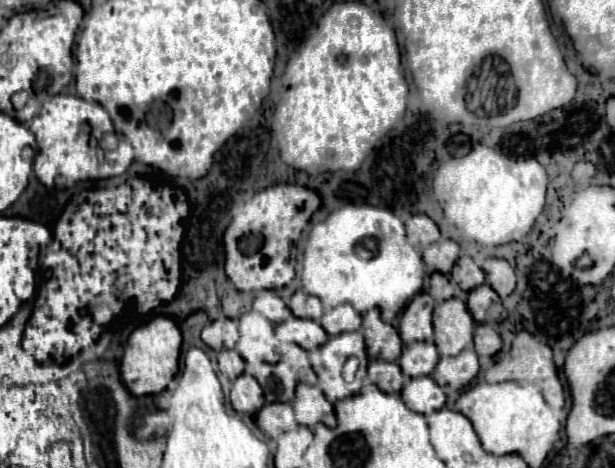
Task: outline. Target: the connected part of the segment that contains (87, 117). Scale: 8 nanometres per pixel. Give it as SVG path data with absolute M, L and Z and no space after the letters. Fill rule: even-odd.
M54 95L42 109L38 117L34 117L30 131L36 137L38 143L38 155L34 159L34 173L40 179L42 185L50 189L62 189L72 187L78 181L96 179L98 175L114 171L116 163L118 167L132 165L132 149L128 143L122 141L122 147L116 149L100 149L102 137L106 133L112 133L112 121L108 113L98 103L88 103L74 95ZM100 157L100 163L98 163Z

